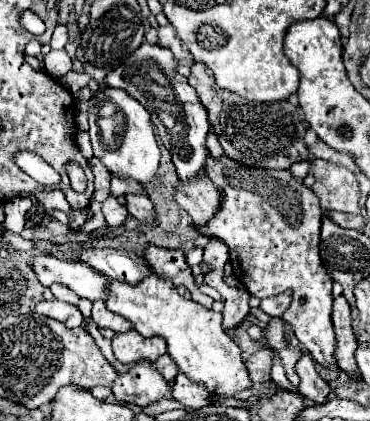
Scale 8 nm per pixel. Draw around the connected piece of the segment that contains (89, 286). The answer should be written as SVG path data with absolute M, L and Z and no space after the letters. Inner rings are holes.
M35 254L31 256L31 264L37 280L45 288L49 288L51 284L63 284L81 298L89 300L107 298L105 286L109 284L109 280L81 262L63 262L53 256Z

